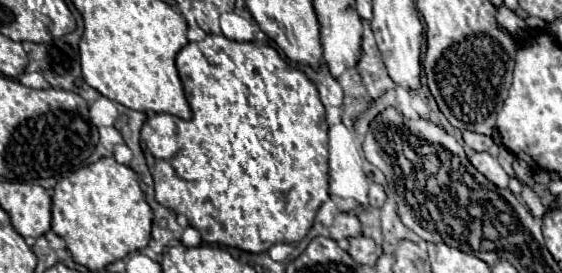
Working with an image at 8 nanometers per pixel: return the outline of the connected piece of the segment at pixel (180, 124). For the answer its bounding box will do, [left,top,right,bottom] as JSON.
[140,35,330,253]

